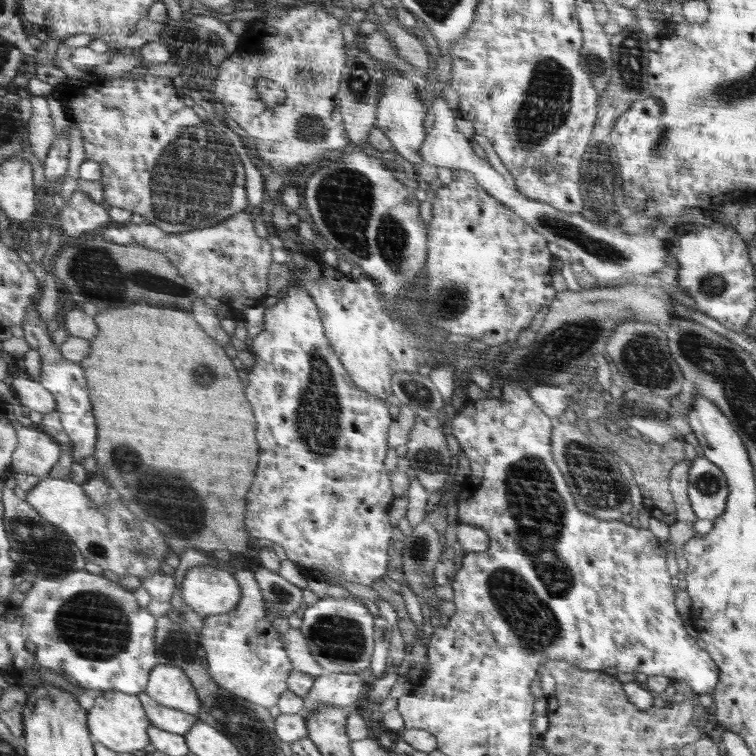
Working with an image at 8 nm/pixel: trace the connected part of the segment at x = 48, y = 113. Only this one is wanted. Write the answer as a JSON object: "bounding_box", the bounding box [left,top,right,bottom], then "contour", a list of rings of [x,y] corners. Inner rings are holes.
{"bounding_box":[28,94,58,166],"contour":[[[30,94],[30,97],[34,103],[34,116],[28,122],[30,143],[33,146],[34,155],[45,166],[46,158],[48,158],[51,148],[55,145],[54,140],[58,136],[53,107],[48,97],[34,96],[33,94]]]}

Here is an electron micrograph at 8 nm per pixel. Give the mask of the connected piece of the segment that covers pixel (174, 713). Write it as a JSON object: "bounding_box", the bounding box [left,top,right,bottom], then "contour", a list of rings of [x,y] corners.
{"bounding_box":[139,692,198,736],"contour":[[[145,692],[140,693],[139,696],[152,726],[161,728],[166,732],[184,736],[198,721],[196,715],[162,706],[156,700],[152,700]]]}

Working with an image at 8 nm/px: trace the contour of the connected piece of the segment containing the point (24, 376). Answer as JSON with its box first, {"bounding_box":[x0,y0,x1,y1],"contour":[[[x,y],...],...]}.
{"bounding_box":[13,370,59,414],"contour":[[[22,370],[14,374],[13,389],[21,403],[28,406],[31,410],[36,410],[43,414],[52,414],[59,408],[57,395],[41,381],[34,380],[29,374]]]}

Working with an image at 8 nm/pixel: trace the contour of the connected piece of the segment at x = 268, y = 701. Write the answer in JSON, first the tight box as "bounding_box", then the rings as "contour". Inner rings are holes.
{"bounding_box":[197,568,293,709],"contour":[[[239,568],[235,579],[243,589],[243,598],[230,613],[204,616],[201,634],[197,637],[198,646],[206,650],[207,668],[212,678],[220,682],[226,690],[234,692],[256,705],[269,709],[278,704],[280,697],[287,692],[287,682],[293,668],[285,646],[264,618],[262,592],[254,574],[249,569]]]}

